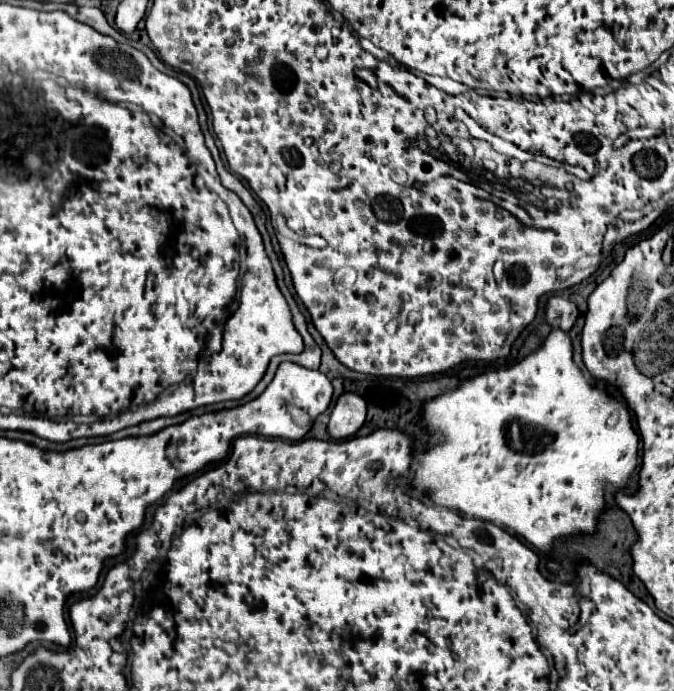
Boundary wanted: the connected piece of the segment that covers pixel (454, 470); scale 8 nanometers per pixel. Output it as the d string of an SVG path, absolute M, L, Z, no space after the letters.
M553 329L549 333L549 337L543 341L543 345L535 353L525 357L521 363L517 363L517 365L513 365L513 367L509 367L505 371L487 371L477 379L467 379L455 391L443 393L437 399L427 401L425 407L423 407L423 423L427 425L427 429L429 429L429 433L433 437L443 437L443 441L433 441L429 445L429 449L425 451L421 463L415 467L413 485L419 491L429 491L431 499L437 505L457 509L457 511L461 511L461 513L465 513L469 517L477 517L477 519L491 521L491 523L503 525L507 529L513 529L515 533L525 537L529 543L533 543L541 551L549 551L557 537L575 535L575 533L593 533L595 523L597 523L597 515L603 511L603 505L605 505L605 489L609 485L613 489L623 489L627 485L633 469L637 467L639 437L637 437L637 433L635 433L635 429L631 425L627 405L623 401L607 395L601 383L593 385L589 379L585 379L579 373L577 365L573 363L571 337L561 329Z

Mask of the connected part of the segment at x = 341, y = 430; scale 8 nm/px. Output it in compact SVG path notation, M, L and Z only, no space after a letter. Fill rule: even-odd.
M343 393L333 411L327 425L327 431L333 439L347 439L359 431L365 421L365 401L357 393Z

